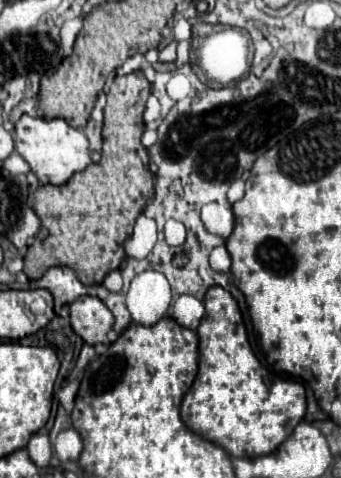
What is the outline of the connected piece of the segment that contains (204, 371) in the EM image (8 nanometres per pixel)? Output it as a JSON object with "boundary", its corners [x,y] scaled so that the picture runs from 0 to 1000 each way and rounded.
{"boundary":[[[645,596],[616,600],[598,621],[598,642],[604,659],[592,663],[587,684],[575,692],[587,705],[587,772],[557,818],[534,835],[528,872],[557,902],[645,931],[680,956],[745,960],[762,952],[786,952],[798,948],[798,939],[809,939],[809,931],[827,931],[856,910],[856,897],[868,897],[868,889],[886,881],[897,864],[891,810],[874,797],[833,797],[762,764],[762,755],[745,747],[733,730],[698,634],[674,617],[674,609],[651,605]]]}

